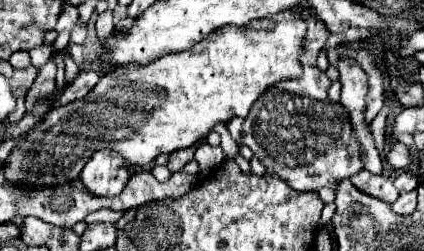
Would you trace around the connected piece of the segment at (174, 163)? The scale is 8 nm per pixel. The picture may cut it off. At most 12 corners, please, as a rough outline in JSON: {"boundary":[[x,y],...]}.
{"boundary":[[198,146],[176,150],[170,154],[168,170],[180,172],[192,158]]}

